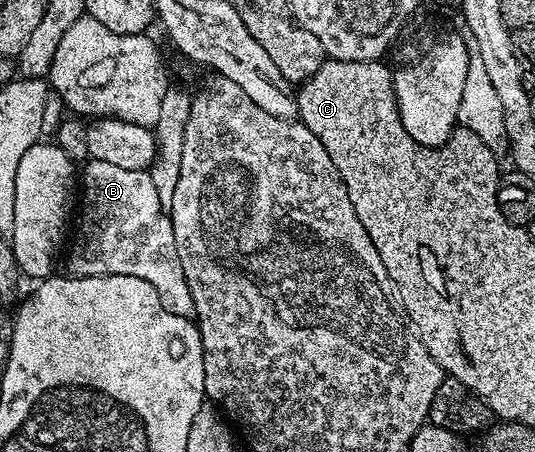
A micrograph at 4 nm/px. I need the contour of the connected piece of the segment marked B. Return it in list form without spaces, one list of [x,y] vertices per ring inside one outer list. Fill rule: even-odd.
[[[89,159],[82,168],[82,188],[84,184],[84,197],[78,200],[78,220],[80,216],[80,225],[75,225],[74,235],[71,237],[70,243],[66,248],[66,260],[68,256],[67,271],[74,276],[133,276],[134,278],[142,278],[146,282],[150,282],[150,286],[154,286],[154,290],[158,290],[160,301],[164,303],[174,314],[179,316],[195,317],[196,306],[194,298],[190,294],[190,286],[186,282],[186,274],[182,270],[182,262],[178,258],[178,246],[174,242],[174,226],[172,225],[171,215],[166,211],[166,204],[160,201],[160,192],[156,189],[156,184],[152,181],[152,172],[148,170],[125,170],[123,166],[114,166],[110,162],[102,162],[101,160]]]

